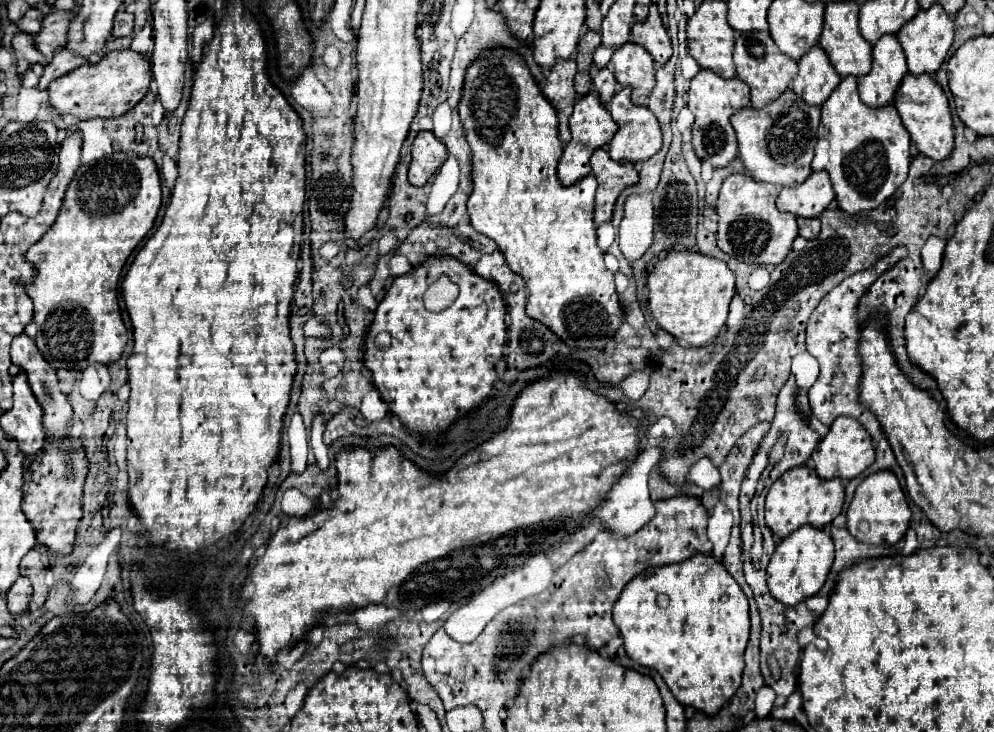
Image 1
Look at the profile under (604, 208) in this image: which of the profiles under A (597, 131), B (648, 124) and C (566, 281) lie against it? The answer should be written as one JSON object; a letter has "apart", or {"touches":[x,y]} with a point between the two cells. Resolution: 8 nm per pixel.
{"A":{"touches":[591,156]},"B":{"touches":[616,159]},"C":{"touches":[594,197]}}

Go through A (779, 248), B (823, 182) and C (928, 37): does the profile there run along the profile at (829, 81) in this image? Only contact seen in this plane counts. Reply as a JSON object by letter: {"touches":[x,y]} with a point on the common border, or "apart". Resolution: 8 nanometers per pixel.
{"A":"apart","B":"apart","C":"apart"}

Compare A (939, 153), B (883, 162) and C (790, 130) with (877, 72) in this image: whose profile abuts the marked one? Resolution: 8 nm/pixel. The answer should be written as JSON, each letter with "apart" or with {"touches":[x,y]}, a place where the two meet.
{"A":{"touches":[897,87]},"B":{"touches":[866,103]},"C":"apart"}

